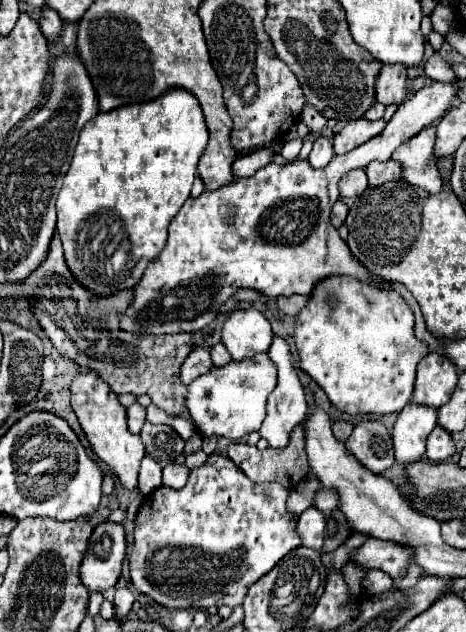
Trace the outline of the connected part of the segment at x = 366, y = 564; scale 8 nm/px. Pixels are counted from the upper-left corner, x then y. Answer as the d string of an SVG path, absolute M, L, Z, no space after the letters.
M366 538L366 542L350 552L348 558L354 566L362 570L382 570L392 578L404 574L406 564L412 560L412 554L398 544L390 544L380 538Z

